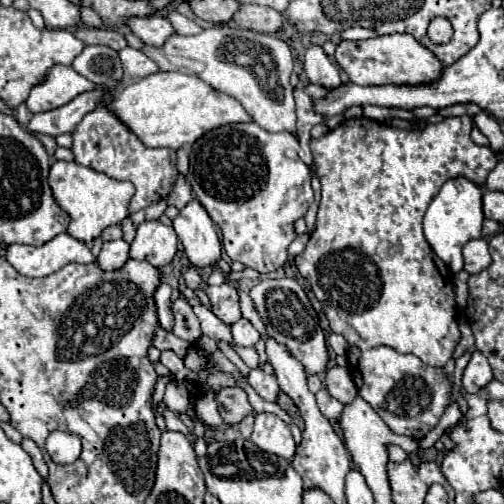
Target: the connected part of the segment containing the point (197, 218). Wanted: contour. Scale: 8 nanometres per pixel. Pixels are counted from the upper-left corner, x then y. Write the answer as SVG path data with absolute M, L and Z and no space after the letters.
M191 199L173 219L173 229L185 247L185 253L195 267L215 265L221 257L221 243L205 207Z

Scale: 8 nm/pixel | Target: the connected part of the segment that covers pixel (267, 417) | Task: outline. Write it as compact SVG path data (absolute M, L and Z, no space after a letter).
M259 413L255 417L251 441L261 451L267 451L283 459L293 459L295 455L295 441L293 441L289 425L273 413Z

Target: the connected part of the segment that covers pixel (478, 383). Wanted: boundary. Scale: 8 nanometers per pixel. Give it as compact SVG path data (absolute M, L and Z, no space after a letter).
M473 351L471 361L463 373L463 389L467 393L479 393L483 387L491 383L491 379L493 379L493 373L485 355L481 355L479 351Z

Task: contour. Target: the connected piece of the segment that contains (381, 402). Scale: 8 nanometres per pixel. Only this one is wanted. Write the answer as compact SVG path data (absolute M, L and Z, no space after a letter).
M351 347L349 373L359 397L363 397L397 435L407 435L417 441L423 439L437 427L441 415L451 405L451 381L443 369L427 367L415 355L401 355L391 347L373 347L367 351Z

